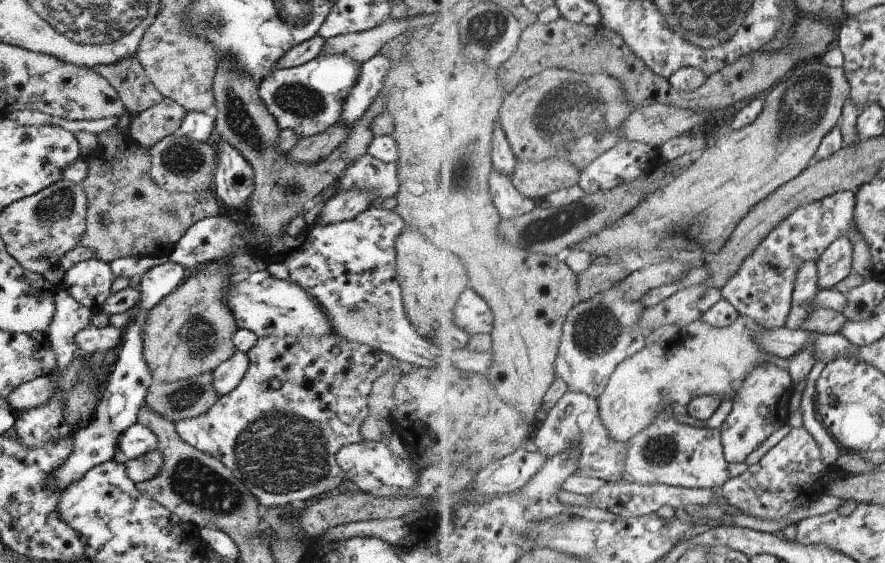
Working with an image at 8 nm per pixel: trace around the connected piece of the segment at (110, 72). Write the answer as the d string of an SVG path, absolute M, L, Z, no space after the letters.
M134 56L112 65L97 65L92 69L116 90L130 116L143 113L163 97L151 81L147 80Z

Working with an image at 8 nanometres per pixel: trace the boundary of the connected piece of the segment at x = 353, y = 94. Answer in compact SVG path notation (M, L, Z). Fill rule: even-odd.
M377 54L360 64L355 84L342 102L342 111L338 118L341 125L352 125L373 102L381 90L390 62L386 56Z

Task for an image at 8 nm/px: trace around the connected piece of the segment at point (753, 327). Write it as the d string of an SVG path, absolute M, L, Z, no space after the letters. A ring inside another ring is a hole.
M745 315L725 328L711 326L701 318L667 342L649 342L618 366L608 388L598 399L600 414L610 435L627 442L649 428L667 410L686 425L720 429L732 413L745 379L756 368L773 363L789 370L791 359L771 354L757 342L757 334L767 331L759 321ZM703 394L718 394L722 400L708 419L699 420L691 416L687 408Z

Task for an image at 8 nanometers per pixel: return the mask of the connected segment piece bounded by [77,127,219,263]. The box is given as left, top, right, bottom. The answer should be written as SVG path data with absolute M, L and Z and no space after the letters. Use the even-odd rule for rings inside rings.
M111 127L96 135L97 144L87 160L86 176L79 182L86 196L86 227L77 243L109 263L121 257L167 258L188 226L219 214L219 200L209 188L190 193L168 193L149 176L148 148L130 139L127 130Z

